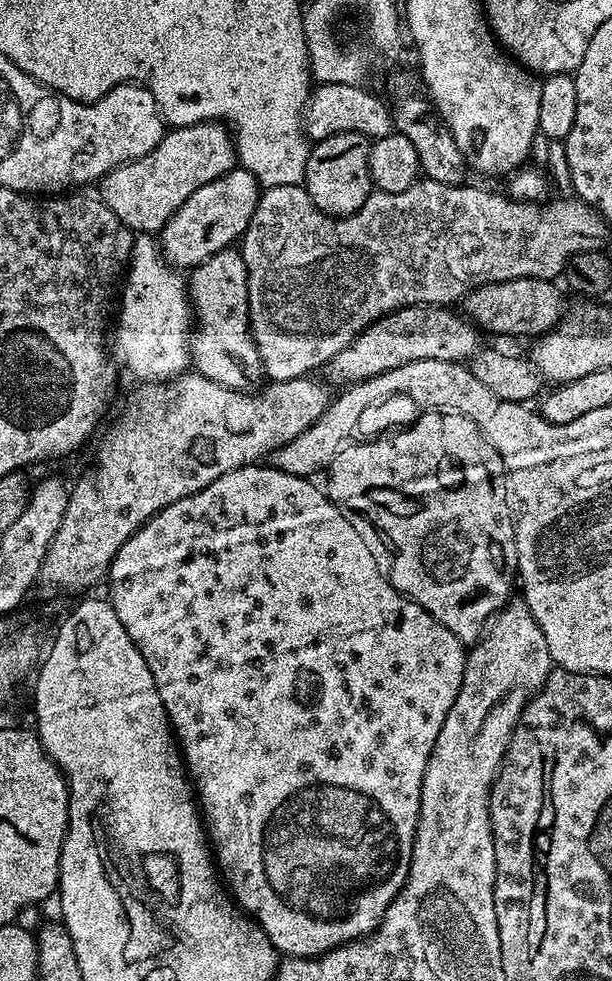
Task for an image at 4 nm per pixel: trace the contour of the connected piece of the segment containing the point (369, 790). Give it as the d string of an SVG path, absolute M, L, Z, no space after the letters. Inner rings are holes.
M257 462L248 464L238 470L230 470L230 474L222 474L210 486L198 490L198 494L190 494L178 502L168 504L161 512L154 513L145 524L128 537L128 541L116 551L116 556L108 565L106 573L106 585L108 593L106 599L112 605L114 614L118 614L118 622L130 634L134 646L142 654L146 666L150 666L150 674L154 674L154 682L158 694L162 698L162 706L168 715L169 725L174 729L178 747L186 761L186 771L198 793L198 807L202 813L202 819L206 825L210 844L218 853L218 872L226 885L227 891L233 900L247 915L251 916L260 929L270 938L270 942L276 947L277 953L288 958L315 958L331 948L340 944L348 944L352 940L358 940L361 936L369 936L380 925L390 902L394 900L400 888L408 877L408 867L412 861L412 843L416 841L416 822L420 817L420 791L422 790L422 778L428 765L430 754L434 750L434 742L438 738L438 730L442 730L442 722L454 706L454 698L458 698L458 690L462 686L462 674L466 659L466 645L442 622L438 622L421 604L416 604L409 597L404 596L381 572L370 554L366 542L362 542L358 530L346 522L343 514L332 505L323 491L320 492L312 485L311 479L294 474L286 474L282 470L265 466Z

